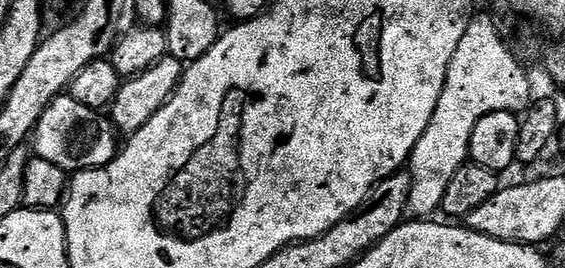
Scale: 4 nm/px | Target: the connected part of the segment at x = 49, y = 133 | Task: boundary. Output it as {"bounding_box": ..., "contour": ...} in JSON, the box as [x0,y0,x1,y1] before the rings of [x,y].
{"bounding_box":[31,97,119,172],"contour":[[[57,97],[57,99],[45,109],[43,114],[39,116],[37,126],[33,129],[31,135],[32,153],[38,158],[42,158],[51,164],[55,164],[59,168],[63,168],[67,172],[98,170],[101,166],[107,165],[112,158],[117,157],[119,153],[119,142],[117,146],[117,138],[119,139],[118,131],[108,117],[100,118],[100,116],[102,115],[98,113],[96,109],[77,102],[73,97]]]}

